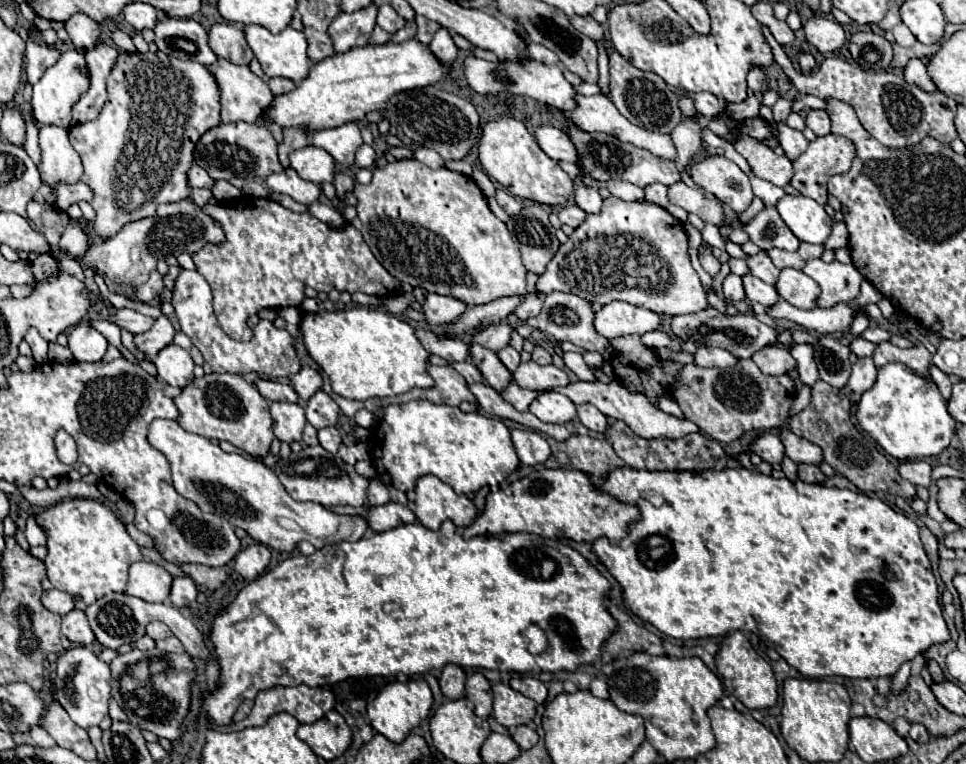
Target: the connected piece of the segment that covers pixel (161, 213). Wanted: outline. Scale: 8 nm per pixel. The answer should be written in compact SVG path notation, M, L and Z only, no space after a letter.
M190 199L178 203L166 203L156 209L154 217L146 217L140 221L132 221L122 227L122 231L98 245L90 245L86 253L86 265L102 271L114 283L124 285L142 285L148 281L150 273L156 269L156 261L166 255L178 253L194 253L202 249L202 245L210 241L222 241L224 233L212 217L206 217L200 207L192 205Z

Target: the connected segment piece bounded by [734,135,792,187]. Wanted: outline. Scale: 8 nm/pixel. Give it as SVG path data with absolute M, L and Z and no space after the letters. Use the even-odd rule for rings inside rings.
M738 135L734 141L736 151L750 163L752 173L760 179L766 179L778 187L784 187L792 179L792 161L788 157L776 155L770 147L760 141L754 141L748 135Z

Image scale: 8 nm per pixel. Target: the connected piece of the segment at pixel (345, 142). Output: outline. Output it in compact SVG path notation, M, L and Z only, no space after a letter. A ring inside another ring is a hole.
M344 123L332 129L318 129L312 133L312 145L328 151L342 167L354 165L354 155L362 145L360 127L356 123Z

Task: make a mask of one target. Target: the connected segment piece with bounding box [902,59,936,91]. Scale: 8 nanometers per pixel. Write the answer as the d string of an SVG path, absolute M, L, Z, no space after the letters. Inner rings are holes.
M910 59L902 73L904 73L904 79L906 79L910 85L916 85L916 87L926 89L926 91L936 91L936 89L934 89L934 83L930 81L930 77L928 77L928 73L926 73L926 65L924 65L920 59Z

